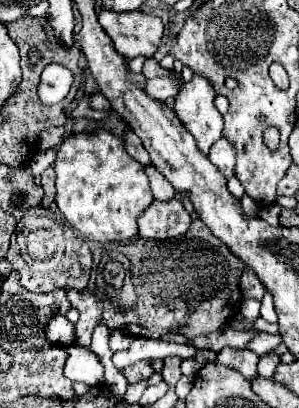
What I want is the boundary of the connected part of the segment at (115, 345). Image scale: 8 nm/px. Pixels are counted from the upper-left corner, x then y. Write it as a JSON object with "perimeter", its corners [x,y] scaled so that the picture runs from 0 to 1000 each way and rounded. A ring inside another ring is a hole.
{"perimeter":[[[381,809],[365,826],[365,850],[378,863],[401,860],[405,855],[428,855],[445,833],[445,824],[411,816],[401,809]]]}

